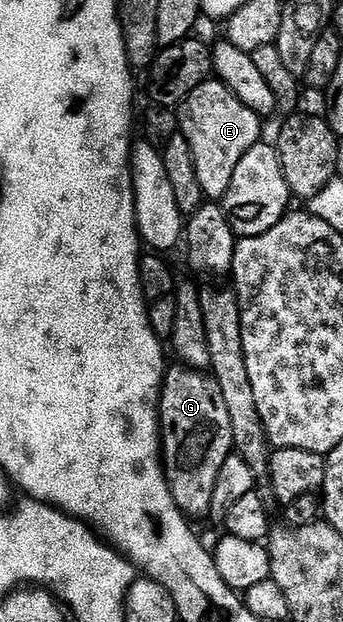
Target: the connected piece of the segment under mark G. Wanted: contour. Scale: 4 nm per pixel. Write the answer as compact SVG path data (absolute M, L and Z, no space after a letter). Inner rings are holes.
M189 367L167 368L160 390L158 402L158 423L160 426L160 456L166 470L166 482L172 491L172 499L176 507L187 518L205 518L210 511L212 495L216 488L216 479L225 460L232 454L232 423L228 419L228 411L222 408L221 396L216 392L211 378L199 375Z

